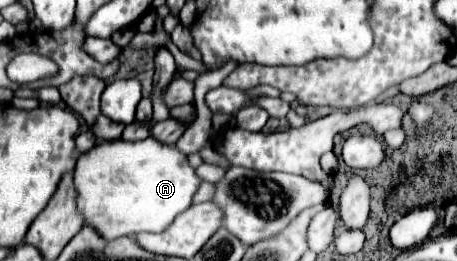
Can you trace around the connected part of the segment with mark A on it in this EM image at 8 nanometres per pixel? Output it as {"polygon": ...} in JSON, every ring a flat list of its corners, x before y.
{"polygon":[[155,138,139,142,99,142,87,156,79,156,75,166,79,214,85,226,103,234,103,240,165,230,177,214,191,206,191,198,199,184,187,156,175,146,165,146]]}

